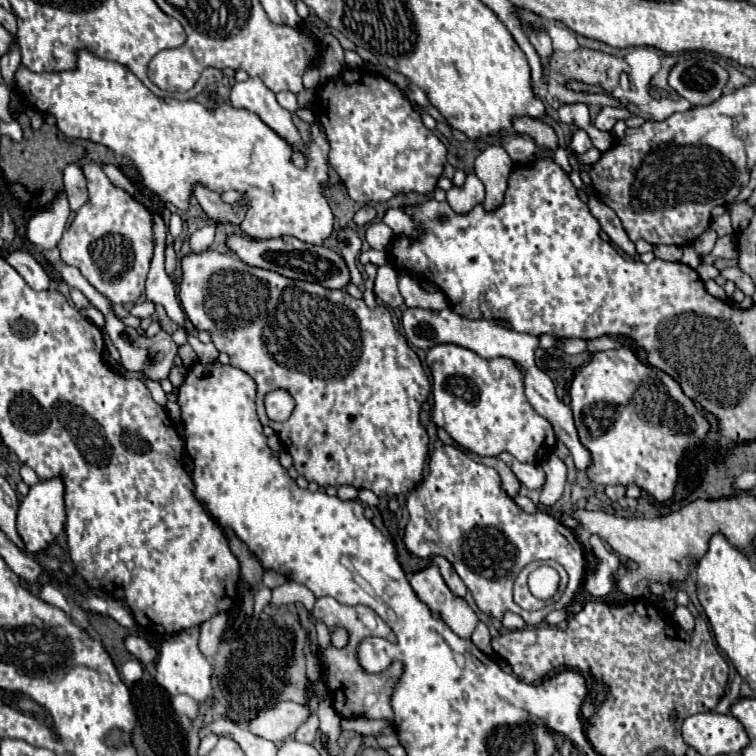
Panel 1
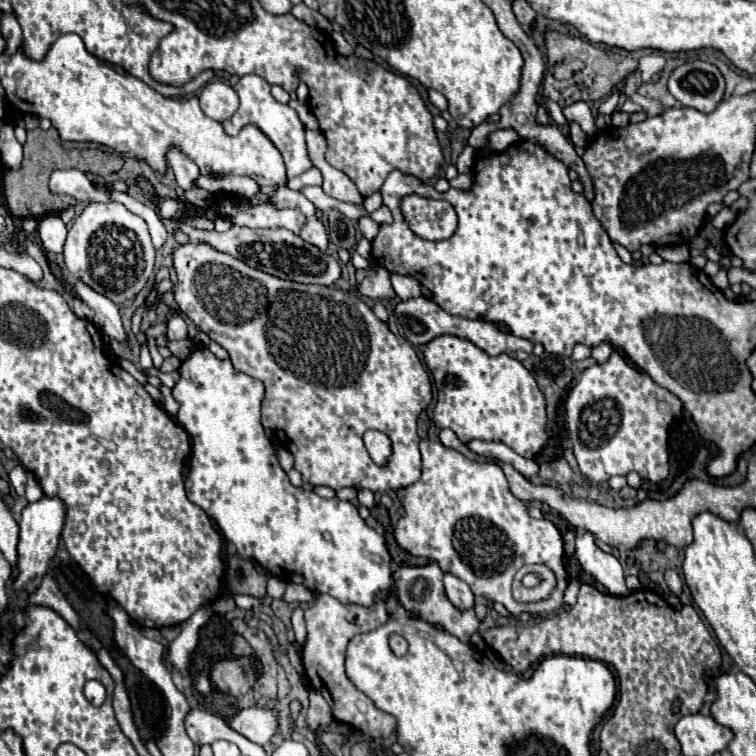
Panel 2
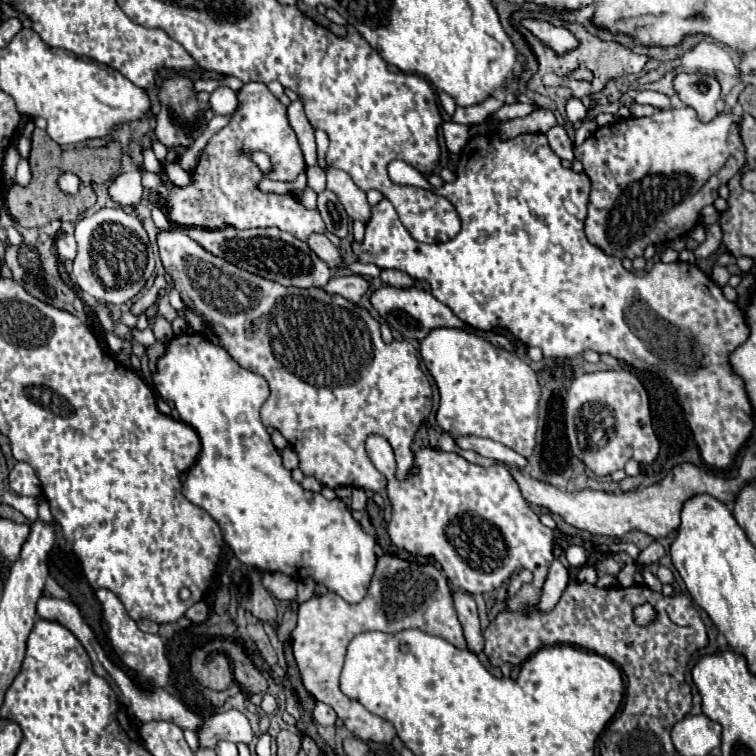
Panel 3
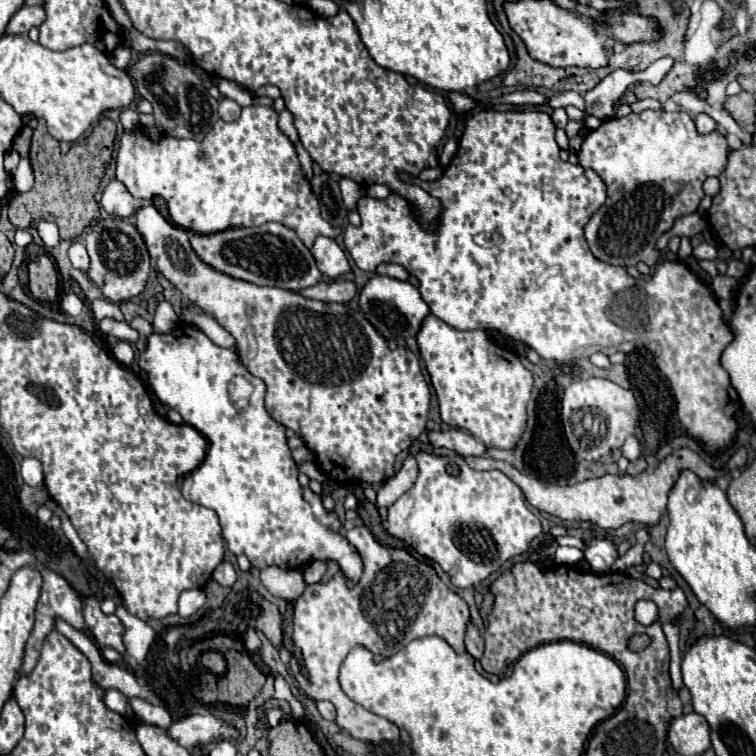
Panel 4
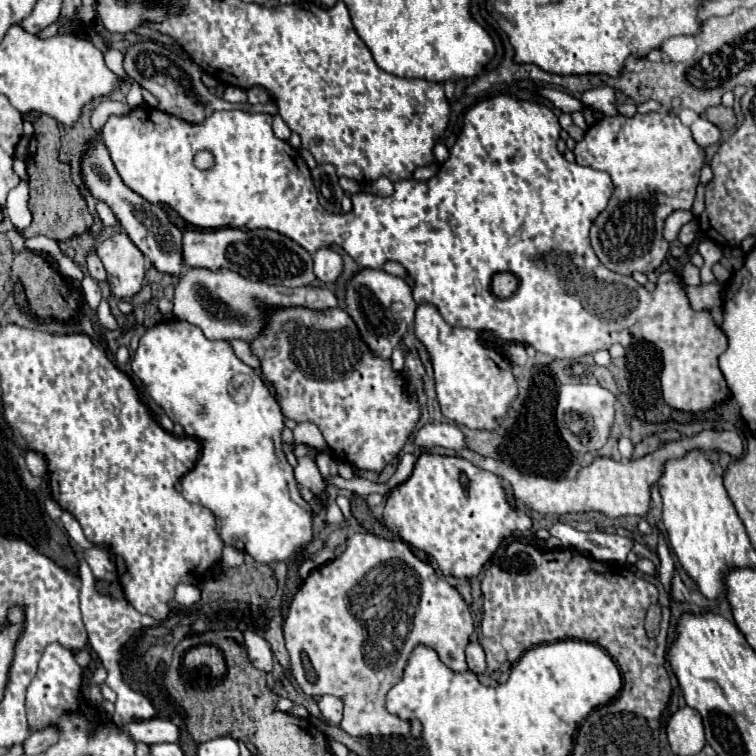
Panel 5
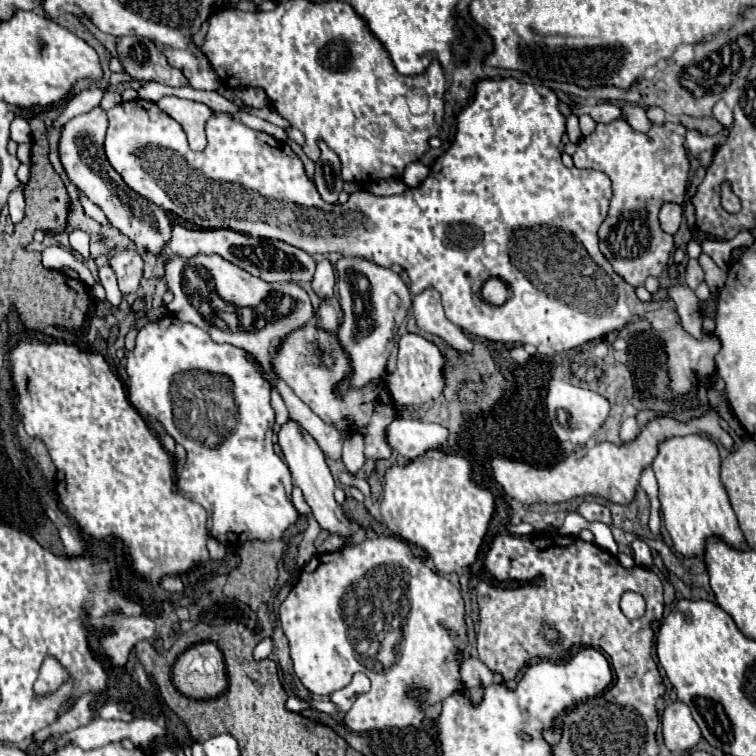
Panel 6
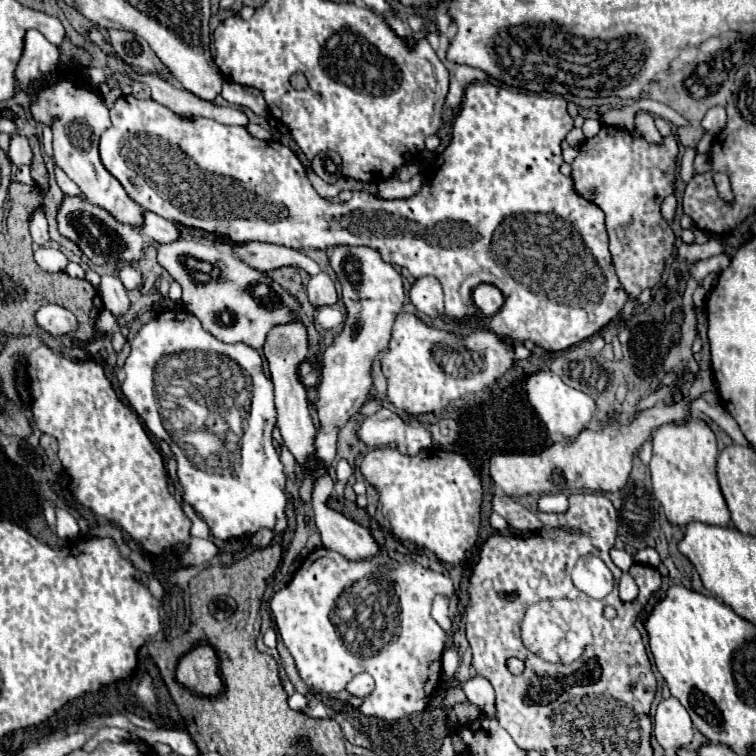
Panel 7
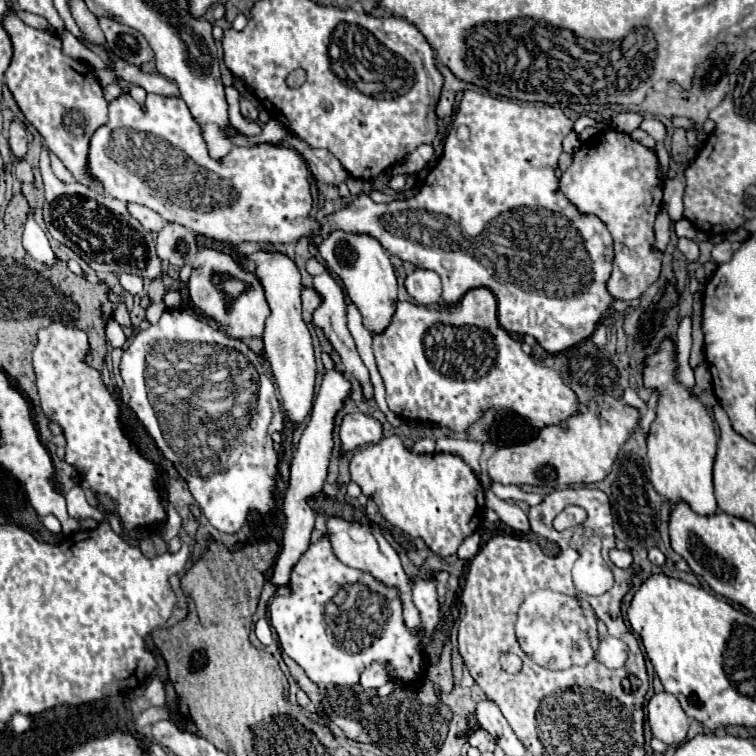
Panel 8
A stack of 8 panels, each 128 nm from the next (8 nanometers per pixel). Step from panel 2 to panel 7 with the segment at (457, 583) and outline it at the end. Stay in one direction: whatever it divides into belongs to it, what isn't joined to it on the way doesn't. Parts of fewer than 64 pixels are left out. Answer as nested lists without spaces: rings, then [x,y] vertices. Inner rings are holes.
[[[474,676],[470,678],[466,684],[462,684],[468,700],[480,710],[482,716],[486,716],[488,720],[494,720],[496,718],[496,694],[494,694],[494,688],[488,684],[488,680],[480,678],[480,676]]]

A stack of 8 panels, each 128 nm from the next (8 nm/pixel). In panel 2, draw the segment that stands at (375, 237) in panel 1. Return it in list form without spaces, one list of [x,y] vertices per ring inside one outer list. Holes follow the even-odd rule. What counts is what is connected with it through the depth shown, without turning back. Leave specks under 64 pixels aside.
[[[362,216],[358,220],[358,226],[360,226],[360,232],[364,234],[364,238],[368,238],[372,242],[374,236],[376,236],[376,232],[378,232],[378,224],[370,216]]]

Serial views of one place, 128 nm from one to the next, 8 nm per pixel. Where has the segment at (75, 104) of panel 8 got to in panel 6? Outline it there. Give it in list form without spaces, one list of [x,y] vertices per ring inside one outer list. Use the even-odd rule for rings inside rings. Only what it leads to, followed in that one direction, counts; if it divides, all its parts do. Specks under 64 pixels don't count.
[[[96,106],[94,110],[80,114],[72,118],[66,126],[62,126],[60,134],[60,144],[58,144],[58,154],[60,162],[72,180],[72,184],[84,192],[110,220],[112,226],[116,226],[122,234],[126,234],[138,248],[150,250],[154,254],[160,254],[164,248],[164,240],[168,240],[168,228],[170,220],[164,214],[164,210],[156,208],[152,202],[144,200],[140,194],[132,192],[120,174],[108,164],[104,156],[104,134],[108,128],[108,118],[106,110]]]

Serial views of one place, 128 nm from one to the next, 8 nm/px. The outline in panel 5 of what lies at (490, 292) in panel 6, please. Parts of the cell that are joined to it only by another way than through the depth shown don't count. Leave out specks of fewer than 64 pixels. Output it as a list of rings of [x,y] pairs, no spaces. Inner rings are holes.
[[[502,272],[492,278],[492,294],[498,298],[510,298],[516,292],[516,286],[518,280],[510,272]]]

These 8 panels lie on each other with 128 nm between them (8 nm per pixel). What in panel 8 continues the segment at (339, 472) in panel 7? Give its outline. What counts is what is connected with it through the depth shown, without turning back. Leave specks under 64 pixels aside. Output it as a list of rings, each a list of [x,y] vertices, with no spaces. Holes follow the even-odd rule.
[[[362,412],[358,414],[346,414],[340,424],[340,440],[344,450],[354,450],[364,444],[378,442],[382,438],[382,424],[372,418],[364,416]]]

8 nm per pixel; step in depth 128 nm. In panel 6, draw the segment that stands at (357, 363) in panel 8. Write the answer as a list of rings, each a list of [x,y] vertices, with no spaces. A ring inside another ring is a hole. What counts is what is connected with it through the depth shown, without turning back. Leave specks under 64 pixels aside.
[[[320,260],[316,264],[316,274],[312,278],[312,290],[320,296],[320,298],[332,298],[334,294],[334,284],[336,284],[336,278],[334,278],[334,268],[328,260]]]

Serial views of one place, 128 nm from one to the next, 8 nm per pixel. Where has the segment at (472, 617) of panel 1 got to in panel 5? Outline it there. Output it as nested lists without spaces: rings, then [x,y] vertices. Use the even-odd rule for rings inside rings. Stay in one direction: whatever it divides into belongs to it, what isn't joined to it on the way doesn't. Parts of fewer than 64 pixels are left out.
[[[370,532],[350,536],[348,548],[338,558],[314,568],[302,584],[304,586],[300,586],[294,594],[284,618],[284,638],[290,652],[292,676],[308,696],[332,694],[344,700],[344,718],[340,728],[350,736],[406,736],[410,732],[410,722],[390,714],[384,704],[388,690],[402,680],[404,668],[416,646],[422,644],[436,650],[440,660],[452,672],[462,674],[468,670],[464,650],[470,642],[470,634],[474,632],[470,608],[454,586],[438,578],[430,564],[418,560],[410,552],[406,542],[384,540]],[[302,652],[308,654],[308,660],[316,672],[314,682],[306,678]]]

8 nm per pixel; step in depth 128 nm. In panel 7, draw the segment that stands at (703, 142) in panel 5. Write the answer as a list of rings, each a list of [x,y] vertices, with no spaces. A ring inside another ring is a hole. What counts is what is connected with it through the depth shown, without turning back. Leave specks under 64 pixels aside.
[[[686,148],[682,160],[680,160],[680,178],[682,182],[690,182],[690,178],[694,176],[694,156],[696,156],[696,150],[694,148]]]

